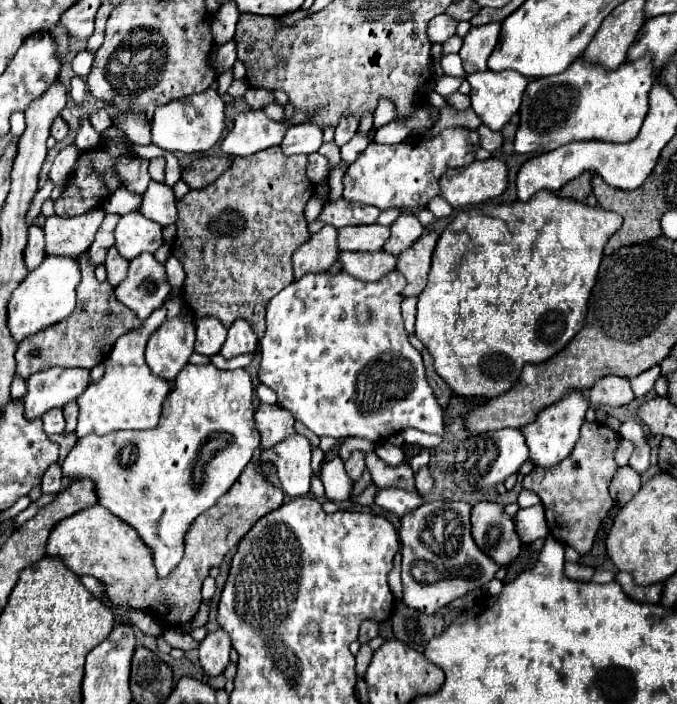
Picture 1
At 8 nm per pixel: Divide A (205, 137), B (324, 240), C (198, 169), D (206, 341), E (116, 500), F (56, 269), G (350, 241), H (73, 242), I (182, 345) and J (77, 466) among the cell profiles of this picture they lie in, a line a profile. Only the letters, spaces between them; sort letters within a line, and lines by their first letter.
A
B
C
D
E J
F
G
H
I

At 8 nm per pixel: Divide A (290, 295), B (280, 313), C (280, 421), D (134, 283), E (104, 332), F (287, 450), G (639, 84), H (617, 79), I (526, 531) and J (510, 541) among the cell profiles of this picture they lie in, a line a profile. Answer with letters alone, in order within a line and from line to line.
A B
C
D
E
F
G H
I
J

